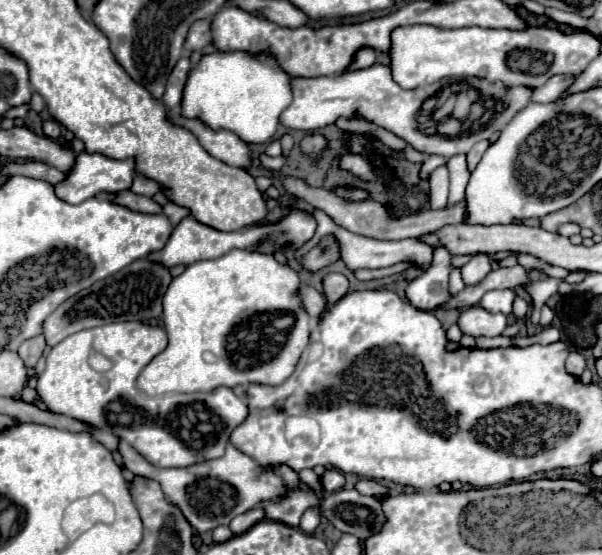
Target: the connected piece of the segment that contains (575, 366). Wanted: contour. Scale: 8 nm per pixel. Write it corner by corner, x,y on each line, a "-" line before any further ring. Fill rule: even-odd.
579,351
570,352
565,364
568,373
580,377
586,368
586,361

